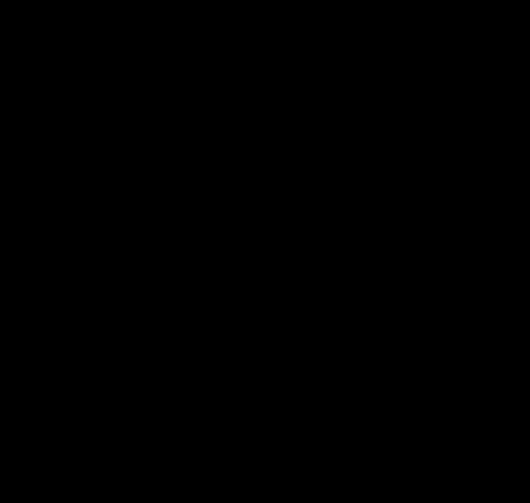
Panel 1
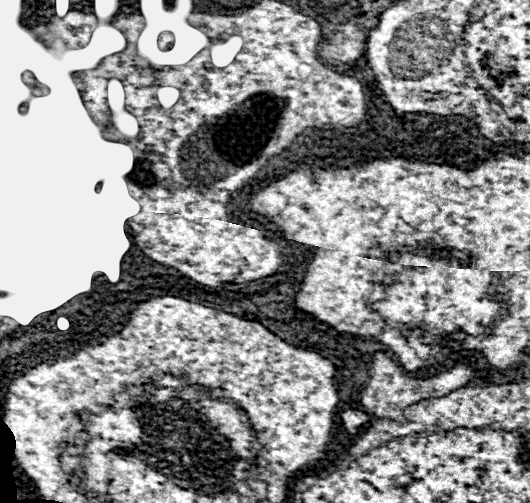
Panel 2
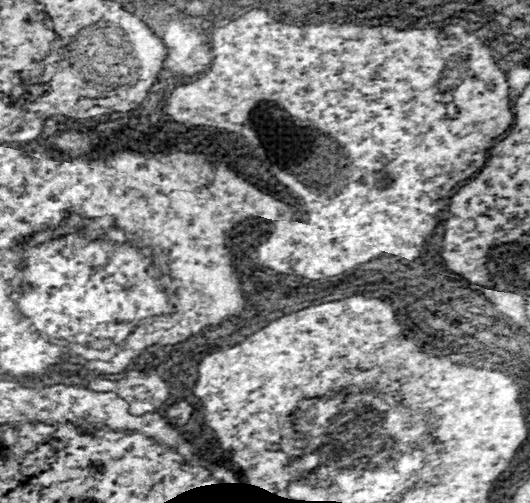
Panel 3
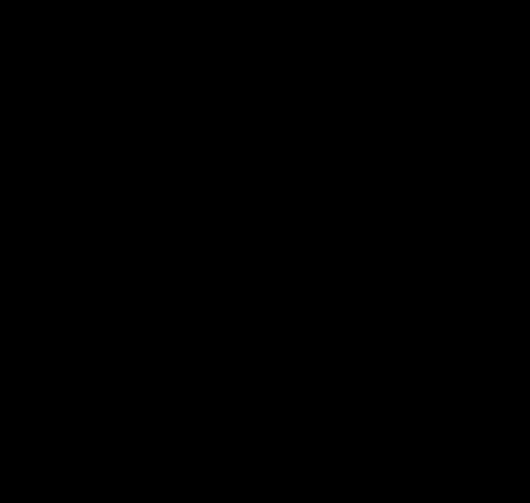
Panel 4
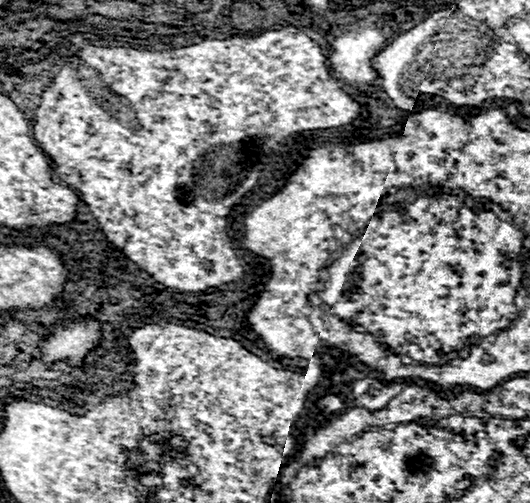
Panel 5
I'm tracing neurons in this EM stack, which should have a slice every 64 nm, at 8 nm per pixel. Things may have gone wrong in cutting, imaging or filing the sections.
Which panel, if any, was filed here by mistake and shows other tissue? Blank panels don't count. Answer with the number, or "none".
none

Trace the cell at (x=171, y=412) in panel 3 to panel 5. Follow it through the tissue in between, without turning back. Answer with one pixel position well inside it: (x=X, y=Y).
(x=330, y=404)

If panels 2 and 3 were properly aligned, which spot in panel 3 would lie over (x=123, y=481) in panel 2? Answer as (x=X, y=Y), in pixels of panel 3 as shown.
(x=407, y=475)

